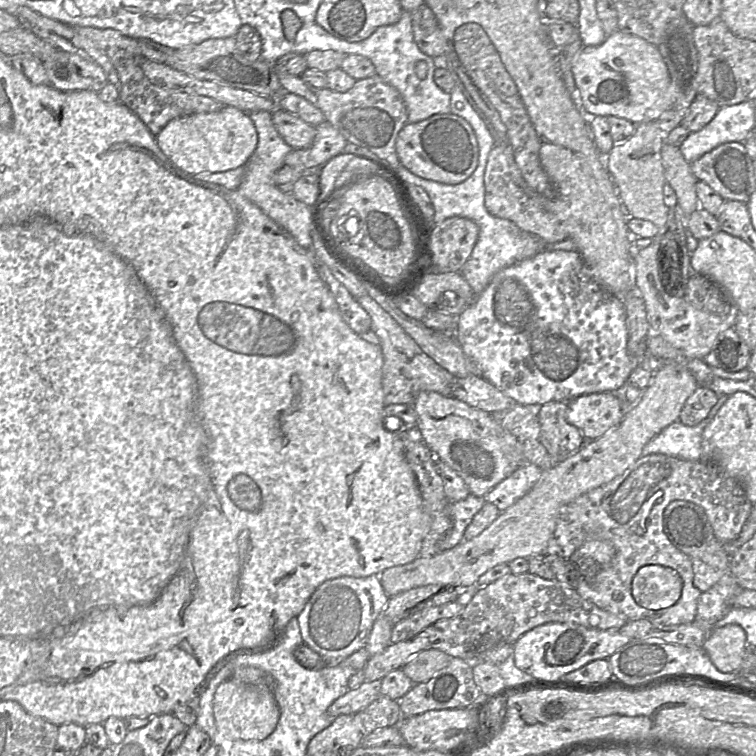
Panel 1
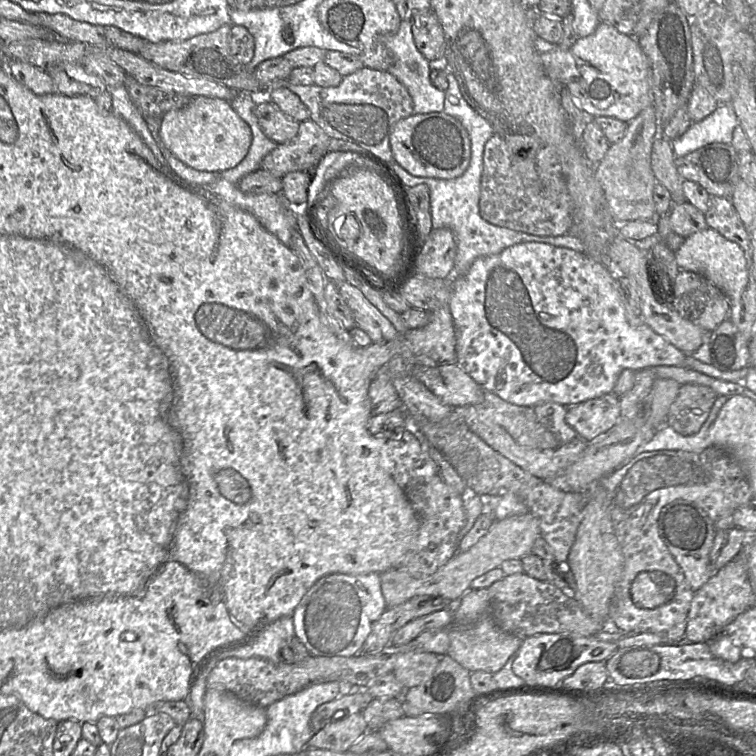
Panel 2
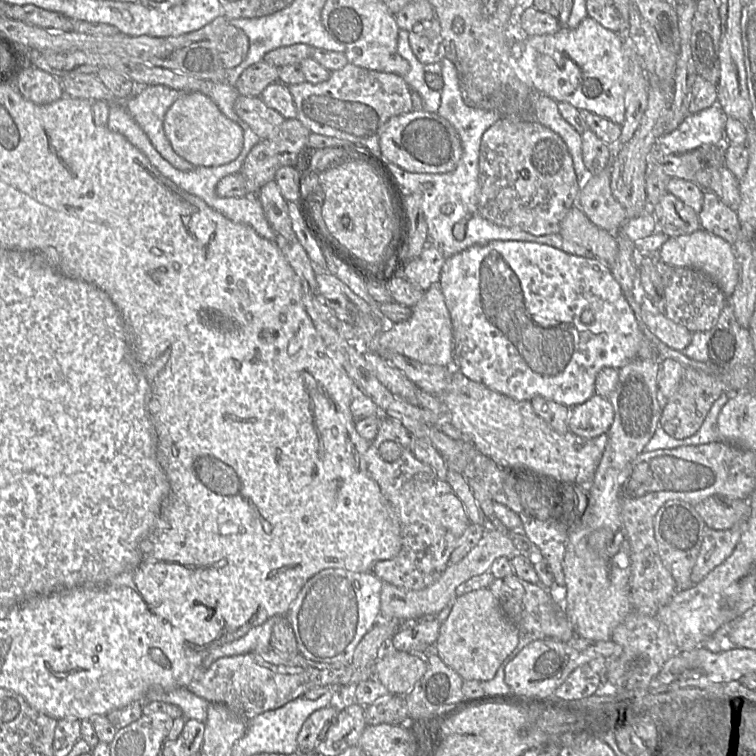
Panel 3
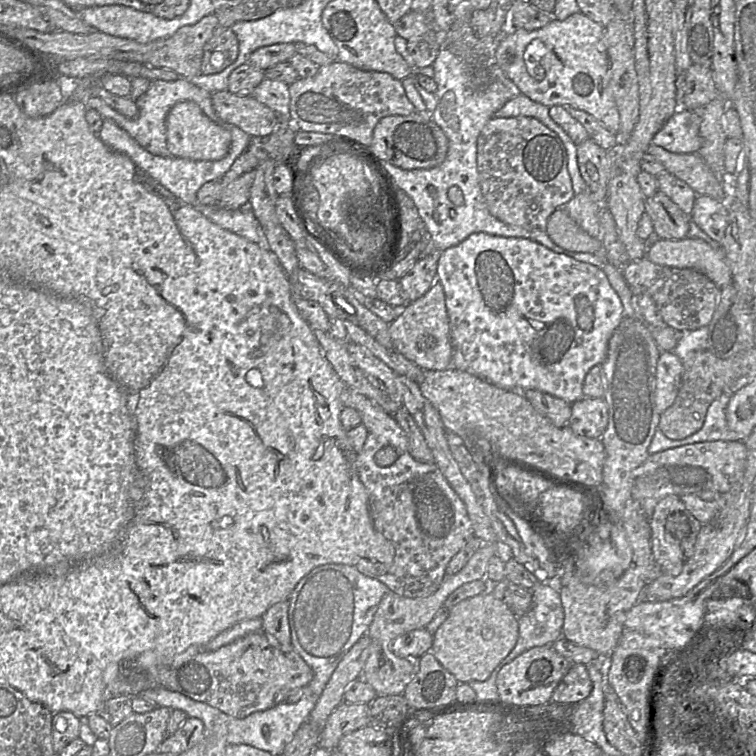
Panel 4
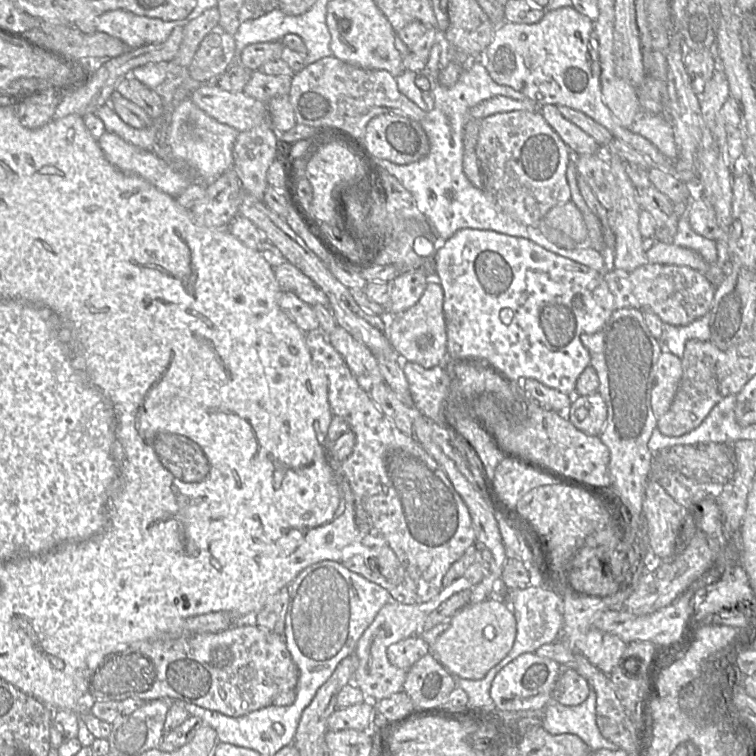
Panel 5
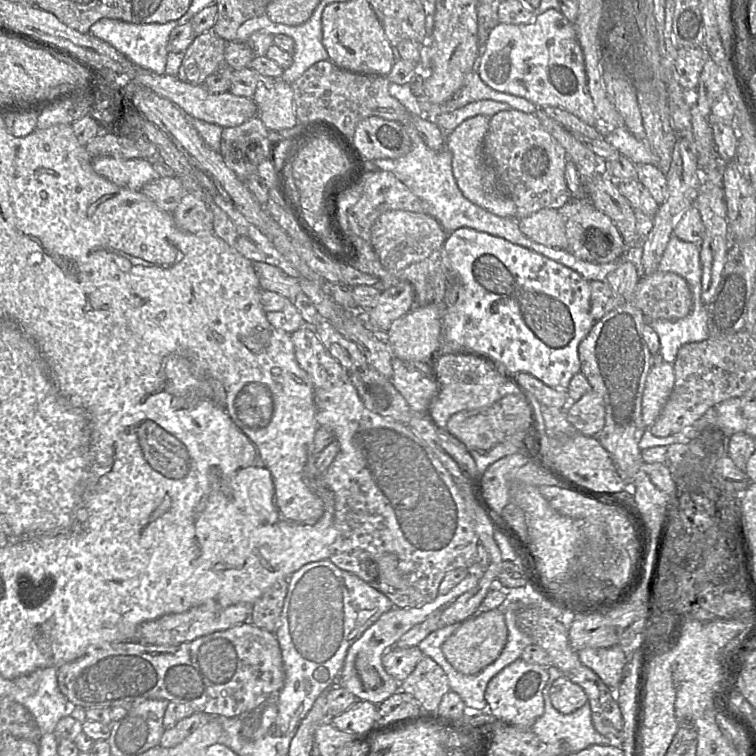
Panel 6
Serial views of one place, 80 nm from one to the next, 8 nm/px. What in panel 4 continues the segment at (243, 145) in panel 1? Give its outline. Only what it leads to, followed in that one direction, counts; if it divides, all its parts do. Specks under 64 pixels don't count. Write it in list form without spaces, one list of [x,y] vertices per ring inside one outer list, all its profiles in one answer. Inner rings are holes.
[[[193,101],[176,103],[166,117],[167,145],[171,156],[194,161],[216,161],[224,158],[231,146],[231,134],[212,121]]]

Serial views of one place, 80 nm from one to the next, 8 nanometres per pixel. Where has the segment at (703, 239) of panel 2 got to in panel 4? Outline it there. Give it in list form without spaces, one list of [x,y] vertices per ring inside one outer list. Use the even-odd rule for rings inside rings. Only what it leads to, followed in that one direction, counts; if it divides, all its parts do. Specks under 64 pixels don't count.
[[[700,238],[660,239],[647,248],[646,257],[656,264],[697,270],[719,288],[733,283],[723,246],[715,249]]]

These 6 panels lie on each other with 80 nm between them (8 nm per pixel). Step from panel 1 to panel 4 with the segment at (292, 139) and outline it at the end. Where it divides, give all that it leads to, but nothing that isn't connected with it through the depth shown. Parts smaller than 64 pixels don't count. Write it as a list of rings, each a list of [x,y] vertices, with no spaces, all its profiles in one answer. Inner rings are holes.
[[[228,90],[212,93],[212,106],[224,122],[237,126],[251,137],[270,135],[281,123],[281,117],[251,95]]]

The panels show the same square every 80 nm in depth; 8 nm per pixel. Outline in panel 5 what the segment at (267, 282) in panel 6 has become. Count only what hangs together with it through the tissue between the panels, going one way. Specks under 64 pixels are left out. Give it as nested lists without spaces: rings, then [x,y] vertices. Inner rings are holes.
[[[289,262],[273,267],[276,281],[281,291],[294,293],[300,300],[309,304],[329,307],[326,294],[309,277]]]

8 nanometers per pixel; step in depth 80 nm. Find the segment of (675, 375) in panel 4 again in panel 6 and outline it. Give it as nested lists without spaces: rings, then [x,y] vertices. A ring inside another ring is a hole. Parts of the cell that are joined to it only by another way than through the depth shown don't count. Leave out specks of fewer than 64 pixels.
[[[673,363],[652,366],[645,382],[641,412],[644,427],[650,428],[659,417],[674,387]]]

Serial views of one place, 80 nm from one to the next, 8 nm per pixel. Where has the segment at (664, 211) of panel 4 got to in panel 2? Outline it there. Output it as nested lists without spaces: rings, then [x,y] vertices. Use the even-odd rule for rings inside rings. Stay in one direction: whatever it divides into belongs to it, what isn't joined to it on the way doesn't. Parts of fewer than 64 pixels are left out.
[[[687,201],[674,202],[668,213],[672,232],[684,238],[709,228],[705,214]]]

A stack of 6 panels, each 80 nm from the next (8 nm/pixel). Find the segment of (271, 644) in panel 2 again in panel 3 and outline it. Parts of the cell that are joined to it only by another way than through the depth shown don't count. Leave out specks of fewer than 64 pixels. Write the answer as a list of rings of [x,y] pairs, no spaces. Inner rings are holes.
[[[272,616],[261,625],[251,628],[241,638],[211,649],[202,661],[202,667],[208,668],[221,657],[268,650],[271,648],[270,640],[273,626],[279,617],[281,616]]]

